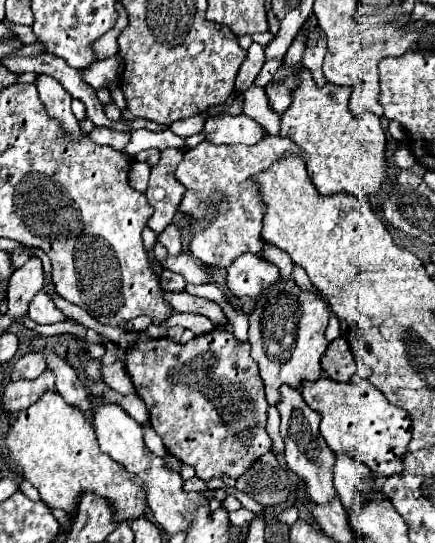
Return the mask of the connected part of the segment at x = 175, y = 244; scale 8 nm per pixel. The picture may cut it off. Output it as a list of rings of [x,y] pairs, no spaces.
[[[170,223],[162,233],[158,233],[156,241],[160,245],[164,245],[170,255],[182,253],[182,233],[180,233],[180,227],[176,223]]]

